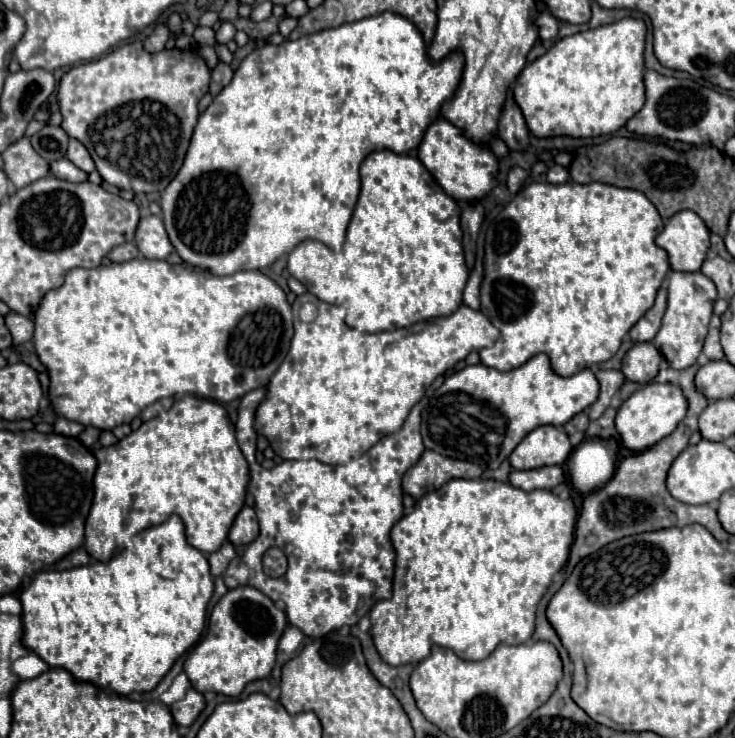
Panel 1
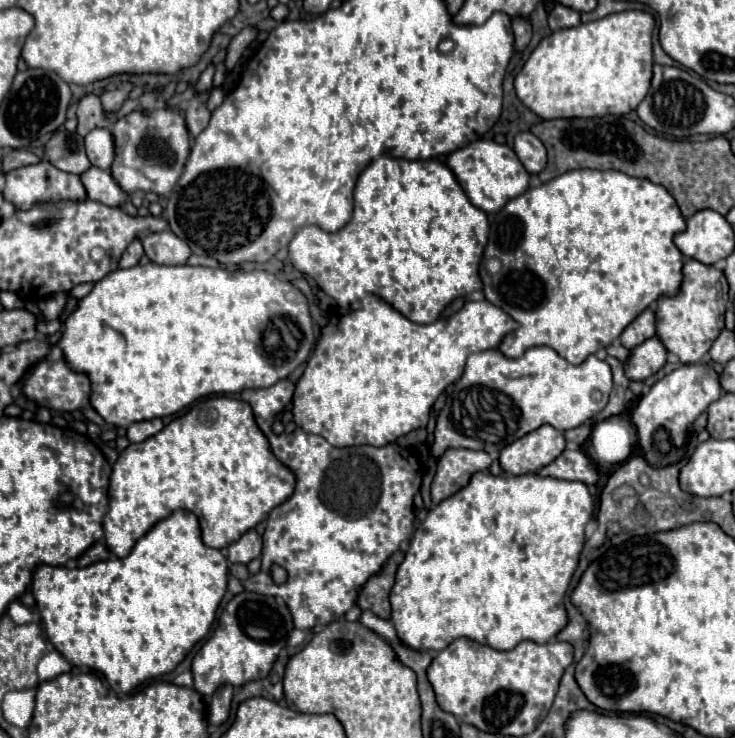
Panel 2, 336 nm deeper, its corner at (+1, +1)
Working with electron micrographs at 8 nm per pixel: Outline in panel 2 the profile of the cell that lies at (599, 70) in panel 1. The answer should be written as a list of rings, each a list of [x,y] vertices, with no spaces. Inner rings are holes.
[[[622,11],[598,21],[580,23],[544,37],[530,53],[522,71],[514,79],[518,99],[542,119],[552,117],[604,117],[626,115],[646,97],[652,79],[652,29],[654,17],[644,11]]]

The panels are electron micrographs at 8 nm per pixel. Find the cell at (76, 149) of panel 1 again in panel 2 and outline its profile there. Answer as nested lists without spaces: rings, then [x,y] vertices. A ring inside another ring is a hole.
[[[94,129],[86,135],[86,153],[94,167],[110,169],[114,161],[114,137],[108,129]]]

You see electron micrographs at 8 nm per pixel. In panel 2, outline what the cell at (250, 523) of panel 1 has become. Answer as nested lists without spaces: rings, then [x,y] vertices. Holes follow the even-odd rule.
[[[250,529],[248,533],[244,533],[236,543],[232,543],[228,547],[228,559],[230,563],[250,563],[252,559],[260,557],[262,553],[262,537]]]

